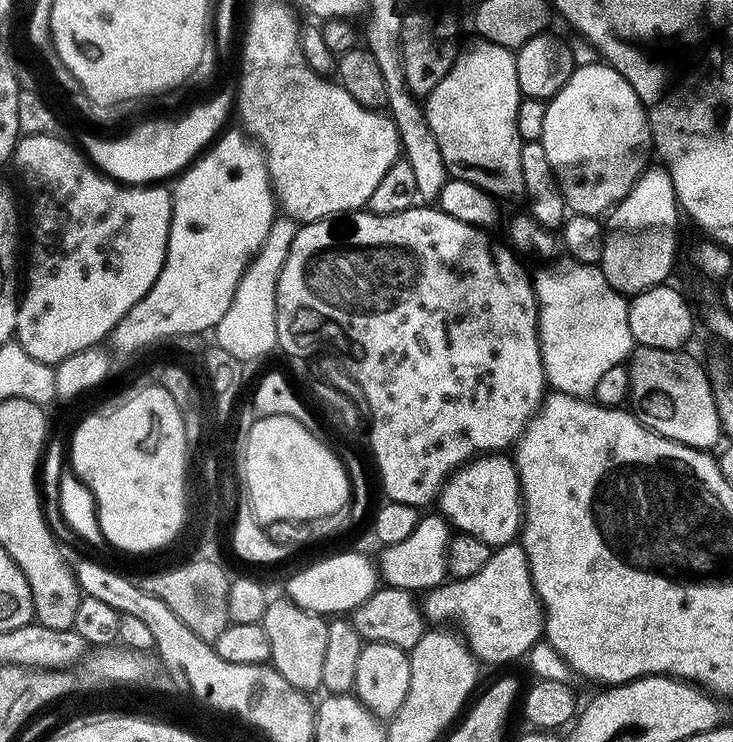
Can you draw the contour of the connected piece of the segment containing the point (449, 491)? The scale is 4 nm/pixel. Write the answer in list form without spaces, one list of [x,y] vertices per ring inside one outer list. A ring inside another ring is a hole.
[[[485,454],[456,469],[438,489],[439,515],[457,533],[478,538],[483,544],[513,543],[522,527],[522,497],[515,463],[504,454]]]

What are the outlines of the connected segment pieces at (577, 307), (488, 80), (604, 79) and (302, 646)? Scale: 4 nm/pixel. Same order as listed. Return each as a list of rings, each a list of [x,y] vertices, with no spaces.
[[[571,258],[548,266],[533,275],[536,305],[539,312],[540,353],[542,354],[545,381],[555,392],[587,399],[594,393],[596,382],[605,372],[623,363],[635,349],[630,333],[628,300],[609,284],[599,265],[578,263]]]
[[[483,38],[473,41],[472,48],[465,47],[457,55],[450,74],[423,101],[425,120],[437,139],[449,177],[470,182],[493,198],[520,198],[524,194],[522,141],[518,132],[522,97],[516,53]]]
[[[581,63],[574,74],[570,74],[570,82],[558,90],[553,100],[547,101],[545,126],[539,141],[546,150],[546,158],[550,158],[565,205],[575,215],[600,218],[616,207],[616,203],[632,189],[632,183],[641,172],[649,167],[648,152],[650,156],[653,147],[648,115],[638,94],[634,94],[634,86],[630,86],[630,82],[626,82],[626,78],[622,78],[622,74],[609,64],[595,63]]]
[[[273,599],[264,612],[262,621],[266,638],[270,638],[271,665],[278,670],[281,679],[297,688],[300,694],[309,694],[322,685],[322,664],[326,662],[326,636],[328,620],[323,615],[307,612],[292,600]]]

